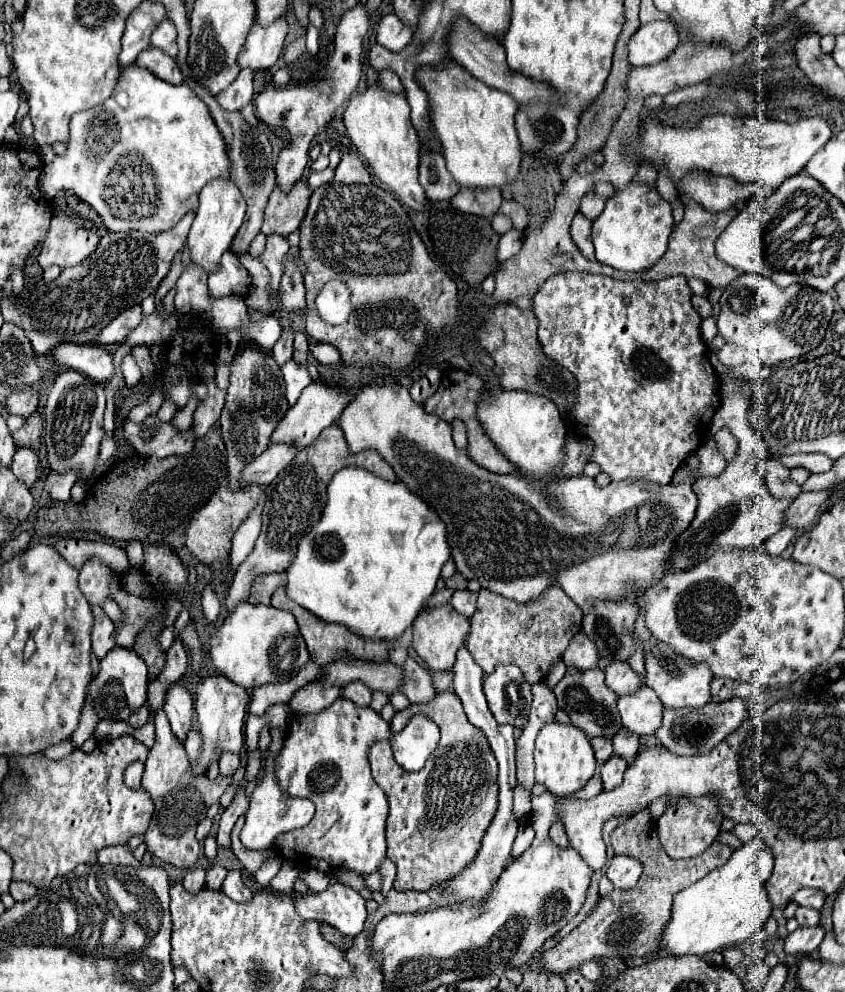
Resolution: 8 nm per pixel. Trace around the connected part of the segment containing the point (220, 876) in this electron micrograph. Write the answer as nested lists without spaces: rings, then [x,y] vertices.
[[[220,866],[208,868],[208,870],[206,870],[206,886],[218,890],[220,884],[222,884],[222,880],[224,880],[224,874],[226,874],[224,870],[226,870],[226,868],[220,868]]]

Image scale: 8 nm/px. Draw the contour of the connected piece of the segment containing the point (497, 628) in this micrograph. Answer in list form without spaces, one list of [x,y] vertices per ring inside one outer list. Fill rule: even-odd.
[[[554,586],[548,588],[544,596],[540,594],[538,600],[528,604],[516,604],[514,600],[482,588],[470,622],[472,626],[466,648],[474,662],[486,674],[494,672],[498,664],[516,664],[524,672],[524,678],[532,684],[544,680],[552,662],[562,658],[570,638],[580,630],[582,612],[560,588]]]

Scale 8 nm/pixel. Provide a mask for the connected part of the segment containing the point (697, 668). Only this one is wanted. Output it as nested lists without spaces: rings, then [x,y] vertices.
[[[658,644],[654,654],[646,656],[646,686],[652,688],[664,708],[700,708],[710,702],[712,672],[702,662],[692,662],[674,654],[666,644]]]

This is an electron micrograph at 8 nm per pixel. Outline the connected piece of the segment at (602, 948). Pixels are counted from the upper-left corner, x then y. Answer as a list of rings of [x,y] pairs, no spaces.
[[[648,810],[630,816],[624,824],[620,824],[611,834],[611,845],[616,856],[632,856],[642,866],[644,872],[634,890],[622,892],[612,890],[606,898],[600,898],[596,910],[566,938],[560,940],[558,946],[542,952],[542,970],[550,974],[564,976],[580,964],[594,958],[644,958],[658,948],[660,930],[670,920],[672,898],[680,890],[688,888],[696,880],[704,878],[714,868],[720,868],[730,858],[732,850],[714,842],[706,852],[688,860],[670,858],[658,842],[656,824],[650,820]]]

